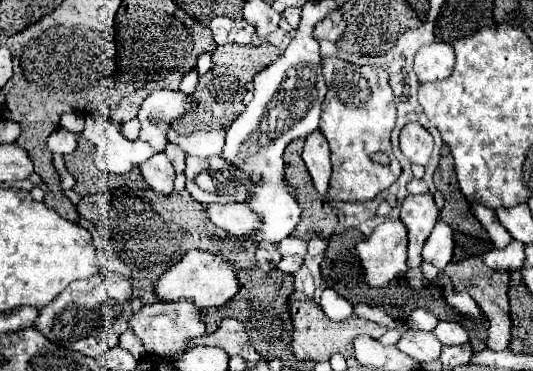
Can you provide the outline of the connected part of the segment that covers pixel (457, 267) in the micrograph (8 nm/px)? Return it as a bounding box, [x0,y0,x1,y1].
[442,256,510,352]

